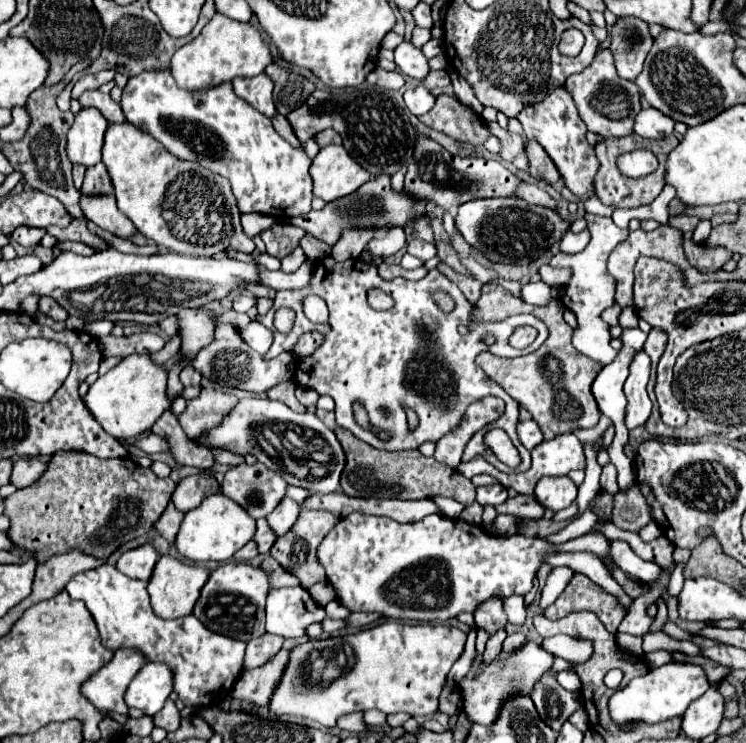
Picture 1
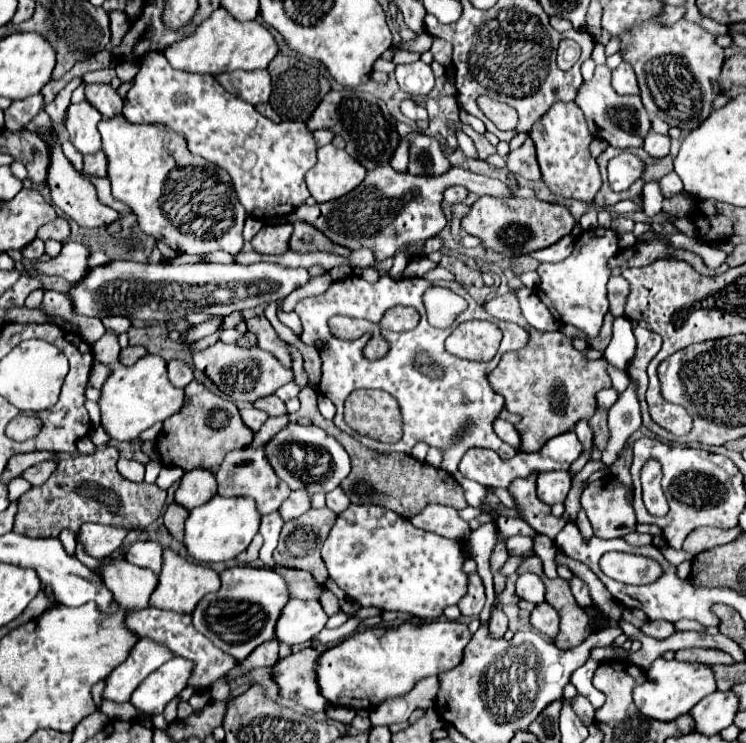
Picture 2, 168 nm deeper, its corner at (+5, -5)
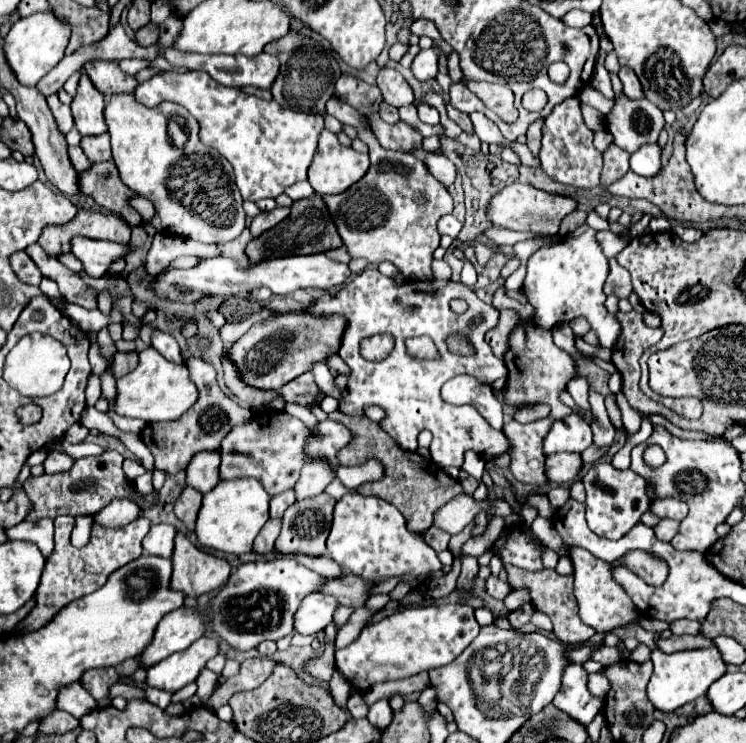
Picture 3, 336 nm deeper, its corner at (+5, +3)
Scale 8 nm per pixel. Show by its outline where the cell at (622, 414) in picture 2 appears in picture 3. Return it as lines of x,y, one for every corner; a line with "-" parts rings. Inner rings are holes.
569,486
567,488
553,488
553,490
547,492
547,496
549,496
549,500
555,508
561,508
563,502
569,500

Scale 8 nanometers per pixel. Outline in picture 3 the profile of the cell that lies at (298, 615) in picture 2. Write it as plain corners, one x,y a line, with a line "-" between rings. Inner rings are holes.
313,592
311,596
303,598
299,612
295,612
295,632
299,634
317,634
321,632
331,620
337,608
337,600
329,594

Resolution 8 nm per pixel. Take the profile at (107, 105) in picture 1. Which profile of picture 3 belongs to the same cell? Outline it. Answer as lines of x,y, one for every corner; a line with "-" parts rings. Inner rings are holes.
91,60
85,64
85,72
95,82
95,88
103,96
113,96
115,92
133,92
137,86
137,80
133,76
127,76
119,70
117,62
103,62
103,60

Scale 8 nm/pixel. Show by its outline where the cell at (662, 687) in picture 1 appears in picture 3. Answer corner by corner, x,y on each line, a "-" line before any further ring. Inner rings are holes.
655,648
651,654
651,662
653,662
653,676
647,686
647,696
651,704
661,712
673,712
675,708
681,708
687,702
705,696
707,688
725,674
725,662
717,648
675,652
675,654
665,654
659,648

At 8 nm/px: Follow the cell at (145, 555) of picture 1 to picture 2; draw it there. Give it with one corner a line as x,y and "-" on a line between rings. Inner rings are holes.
133,542
127,548
127,562
143,568
151,568
155,574
161,572
163,566
163,548
157,542

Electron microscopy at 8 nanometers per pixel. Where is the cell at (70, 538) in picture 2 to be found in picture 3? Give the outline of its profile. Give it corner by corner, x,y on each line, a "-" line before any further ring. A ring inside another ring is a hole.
59,516
55,518
55,550
51,554
51,558
45,564
43,576
41,576
41,584
35,592
35,608
29,612
29,616
19,624
17,632
31,632
37,630
41,626
45,626
63,606
67,606
69,602
95,592
97,588
101,588
107,582
107,576
121,568
123,564
129,564
131,560
141,556
141,540
143,536
149,532
149,520
147,518
139,518
131,524
127,524
121,530
109,530
109,528
101,528
101,526
93,526
93,534
91,534
91,542
85,548
73,548
69,542
71,530
73,530
73,518
71,516

